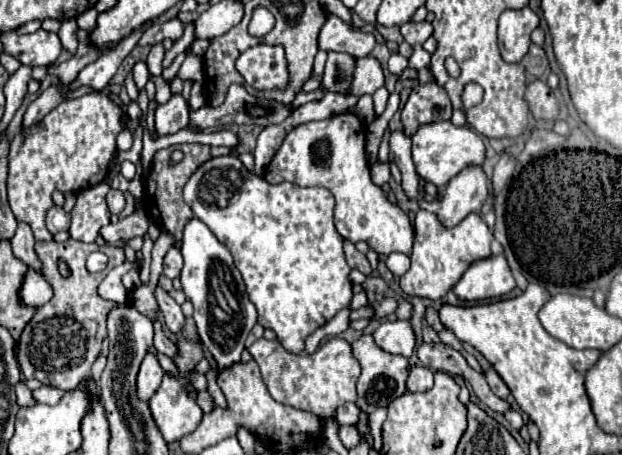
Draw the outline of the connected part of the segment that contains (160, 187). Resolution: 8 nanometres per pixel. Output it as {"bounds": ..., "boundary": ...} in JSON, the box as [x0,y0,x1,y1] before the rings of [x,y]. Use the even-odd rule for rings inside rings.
{"bounds":[143,145,231,249],"boundary":[[[173,145],[173,147],[161,149],[155,153],[153,165],[151,165],[153,169],[151,169],[151,173],[147,177],[147,185],[145,185],[143,203],[149,211],[149,215],[155,215],[155,223],[159,223],[161,229],[165,229],[167,233],[171,233],[175,237],[174,247],[177,249],[181,248],[181,233],[183,233],[185,223],[193,217],[193,211],[189,211],[189,205],[185,205],[185,201],[181,199],[181,191],[183,191],[187,179],[207,159],[217,157],[217,155],[227,155],[227,153],[231,153],[229,147],[209,147],[209,145]],[[175,149],[181,149],[185,153],[185,157],[177,165],[171,165],[171,153]]]}

